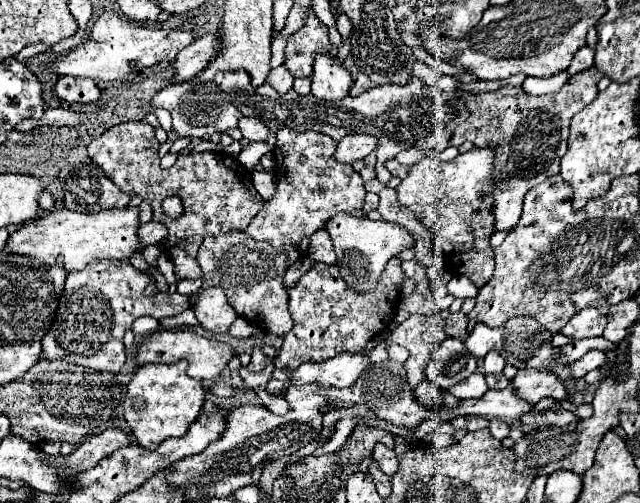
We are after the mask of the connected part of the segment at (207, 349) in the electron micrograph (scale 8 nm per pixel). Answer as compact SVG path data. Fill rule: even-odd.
M157 330L149 336L145 336L139 346L137 346L137 366L143 366L143 364L153 364L153 362L165 362L165 364L173 364L177 360L187 360L189 362L189 368L187 368L187 374L191 378L197 378L197 380L203 380L203 382L215 382L219 380L223 368L229 364L229 360L233 358L233 348L223 344L223 342L217 342L215 338L205 338L205 336L199 336L195 334L193 330Z

